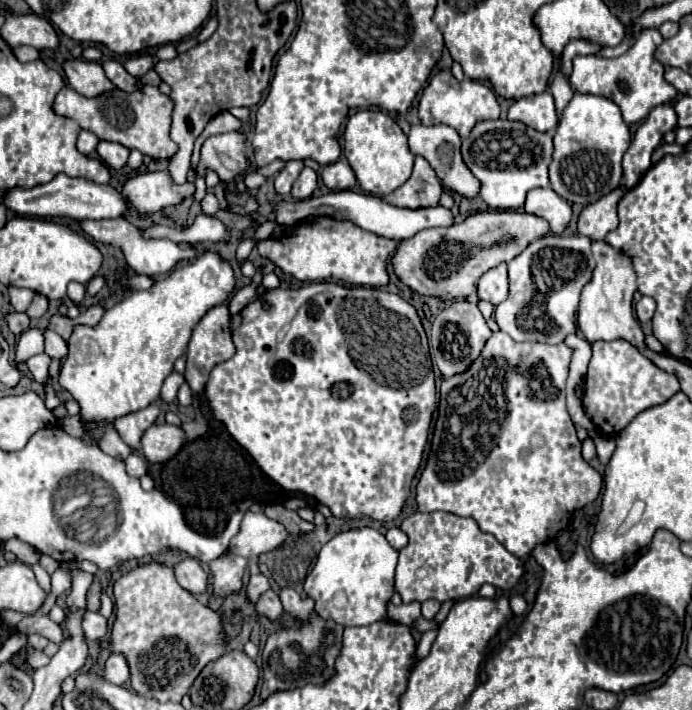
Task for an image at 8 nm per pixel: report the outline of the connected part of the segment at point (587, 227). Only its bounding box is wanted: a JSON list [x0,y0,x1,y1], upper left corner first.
[577,188,625,242]

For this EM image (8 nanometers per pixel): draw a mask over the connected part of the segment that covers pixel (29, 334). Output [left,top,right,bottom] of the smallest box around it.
[15,330,43,362]

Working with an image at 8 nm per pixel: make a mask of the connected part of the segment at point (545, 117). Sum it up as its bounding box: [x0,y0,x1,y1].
[509,92,557,132]

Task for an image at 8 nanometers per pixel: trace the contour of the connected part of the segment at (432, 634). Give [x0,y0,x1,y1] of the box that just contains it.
[415,628,439,661]

